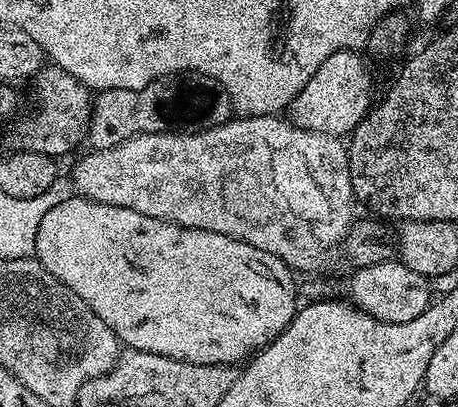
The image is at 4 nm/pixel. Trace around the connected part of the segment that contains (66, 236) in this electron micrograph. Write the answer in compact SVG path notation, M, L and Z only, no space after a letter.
M77 195L64 203L56 203L48 215L40 222L40 231L36 231L36 247L34 248L36 260L46 268L64 287L76 291L116 336L123 346L148 351L156 355L164 355L168 359L176 359L193 365L233 365L245 362L254 356L259 349L263 349L271 341L275 341L286 330L288 323L294 318L299 308L300 300L294 294L294 281L292 270L288 268L276 255L268 255L268 251L260 251L248 243L240 243L228 235L216 235L212 231L203 229L185 229L160 219L152 219L148 215L140 215L140 211L128 211L128 207L96 203L86 197Z

